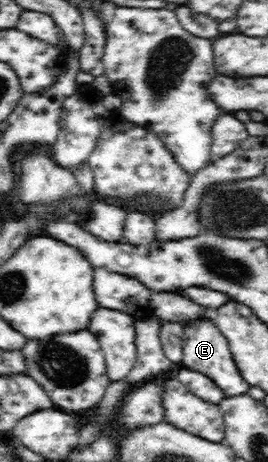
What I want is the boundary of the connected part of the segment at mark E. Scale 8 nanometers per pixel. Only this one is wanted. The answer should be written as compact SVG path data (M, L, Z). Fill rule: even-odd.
M210 319L192 321L192 323L184 325L184 331L186 331L186 335L184 335L182 365L186 365L188 369L198 371L210 377L226 393L226 397L247 393L251 385L246 383L242 376L240 376L240 372L236 369L237 366L230 351L228 341L224 339L224 335L218 331L216 325Z

